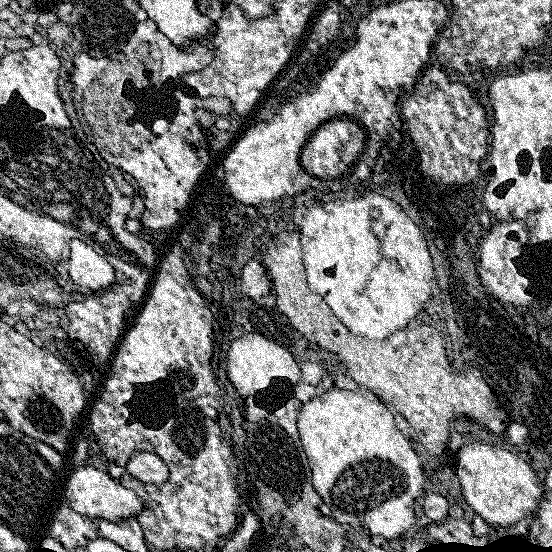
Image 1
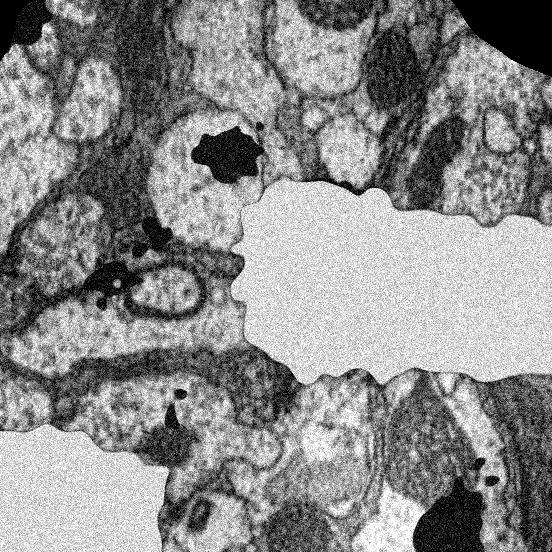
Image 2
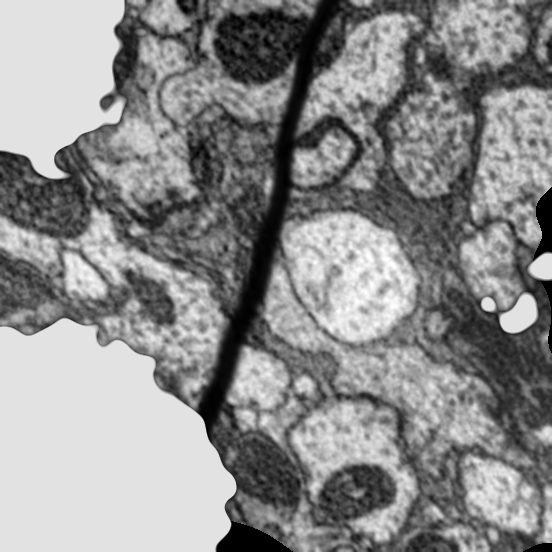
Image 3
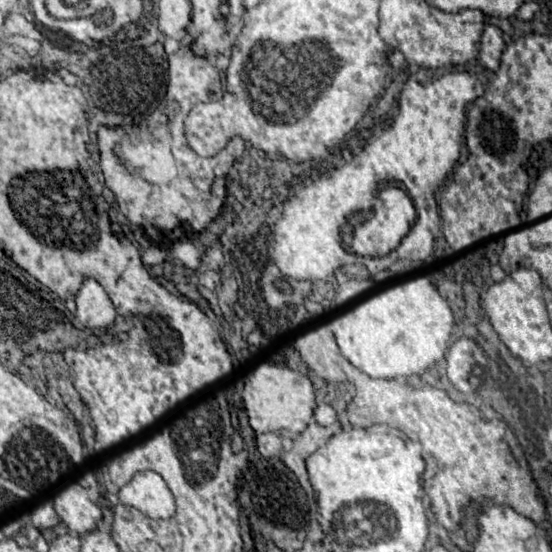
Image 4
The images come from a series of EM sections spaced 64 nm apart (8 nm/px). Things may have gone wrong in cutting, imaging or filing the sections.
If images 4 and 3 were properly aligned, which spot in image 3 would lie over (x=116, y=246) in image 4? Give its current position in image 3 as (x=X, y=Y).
(x=100, y=219)

